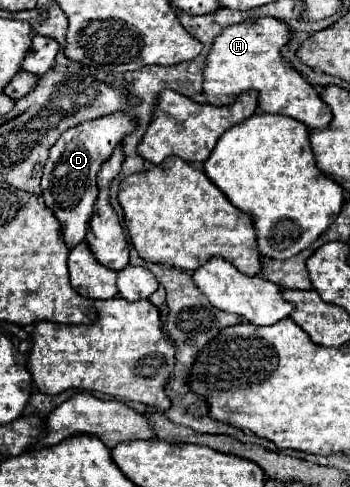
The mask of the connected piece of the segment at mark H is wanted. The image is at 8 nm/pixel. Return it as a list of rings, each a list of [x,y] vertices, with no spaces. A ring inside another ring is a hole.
[[[259,18],[259,20],[251,20],[251,22],[241,22],[235,26],[227,26],[213,42],[205,68],[203,68],[203,94],[207,96],[207,104],[211,106],[225,106],[231,104],[239,94],[247,92],[247,90],[257,90],[259,98],[259,108],[267,114],[281,114],[281,116],[289,116],[293,120],[303,122],[307,128],[325,128],[331,122],[331,114],[329,108],[325,106],[325,102],[321,100],[321,96],[313,90],[311,84],[305,82],[305,78],[295,72],[281,56],[281,46],[289,42],[289,26],[285,26],[285,22],[275,20],[275,18]]]

